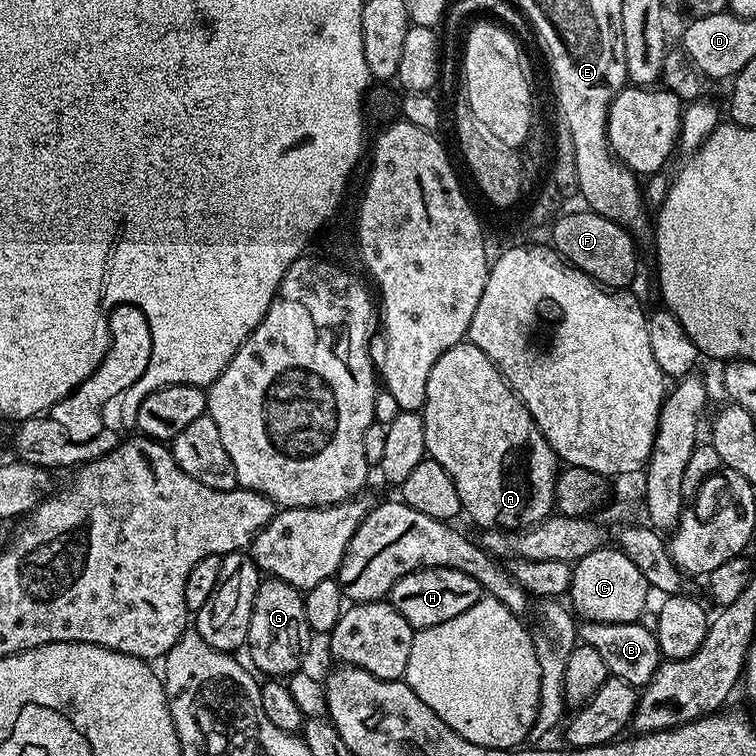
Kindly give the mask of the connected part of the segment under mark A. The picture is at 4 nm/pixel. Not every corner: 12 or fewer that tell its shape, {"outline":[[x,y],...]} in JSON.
{"outline":[[470,342],[426,382],[427,455],[480,530],[553,515],[558,457]]}

